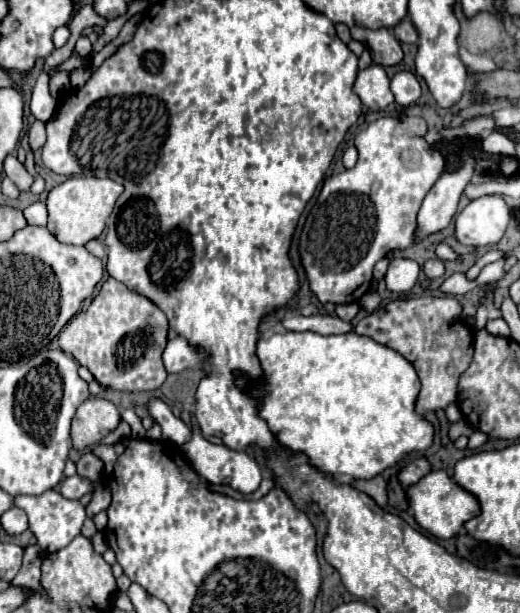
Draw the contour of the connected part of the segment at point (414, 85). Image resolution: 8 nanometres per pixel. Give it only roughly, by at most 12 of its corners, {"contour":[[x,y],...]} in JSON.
{"contour":[[397,72],[391,92],[403,106],[421,96],[421,84],[413,72]]}

